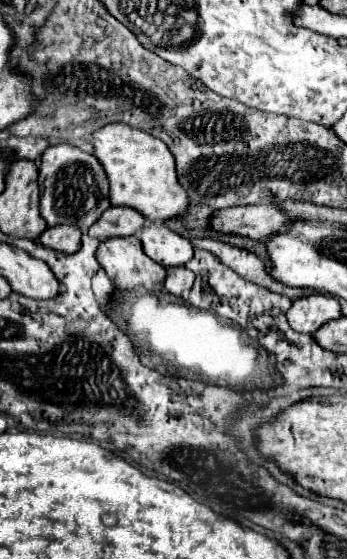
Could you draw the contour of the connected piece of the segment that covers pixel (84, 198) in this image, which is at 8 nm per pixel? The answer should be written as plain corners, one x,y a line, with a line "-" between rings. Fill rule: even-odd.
72,144
48,146
40,156
40,214
48,226
68,224
82,232
88,230
100,214
110,206
108,202
108,180
100,162

